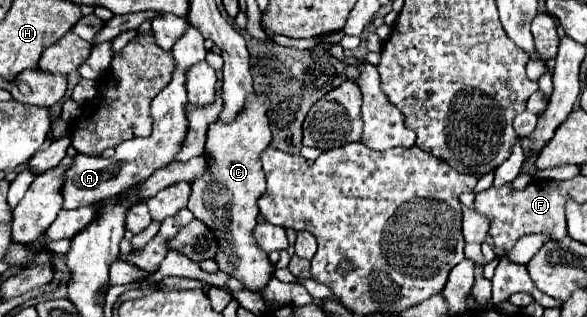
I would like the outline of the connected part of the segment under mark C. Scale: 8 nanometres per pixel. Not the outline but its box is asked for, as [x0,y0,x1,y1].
[188,93,274,293]

